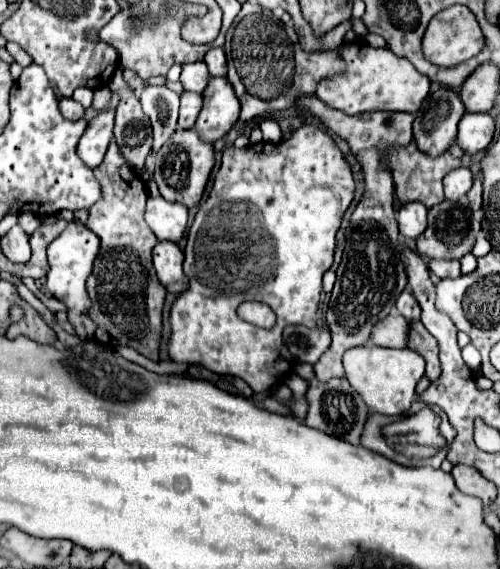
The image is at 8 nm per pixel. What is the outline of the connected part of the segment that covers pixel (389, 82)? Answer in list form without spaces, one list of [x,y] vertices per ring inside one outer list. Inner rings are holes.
[[[361,41],[343,43],[337,51],[345,61],[345,69],[319,81],[315,95],[323,103],[347,115],[359,115],[365,111],[419,111],[423,99],[429,93],[431,81],[427,75],[421,75],[407,59],[397,57],[389,49],[375,49]]]

